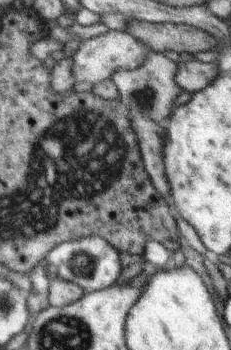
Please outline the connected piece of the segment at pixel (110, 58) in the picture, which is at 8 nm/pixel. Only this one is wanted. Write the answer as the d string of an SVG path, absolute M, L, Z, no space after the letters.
M108 30L104 34L84 40L71 55L74 82L87 81L94 85L111 77L115 70L134 70L144 63L149 52L150 49L133 34Z

